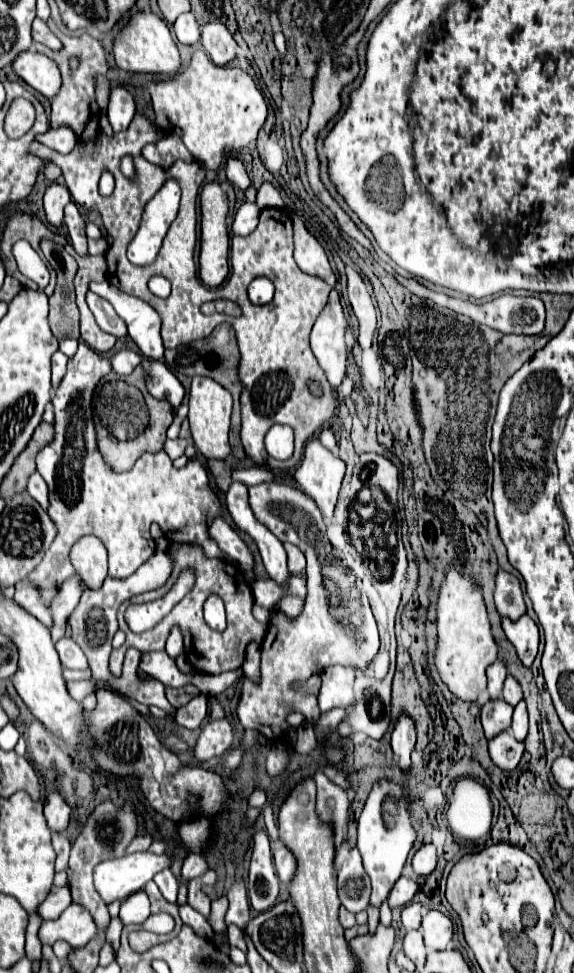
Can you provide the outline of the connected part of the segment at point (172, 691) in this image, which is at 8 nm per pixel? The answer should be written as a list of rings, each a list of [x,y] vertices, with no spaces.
[[[166,686],[166,698],[172,706],[184,706],[186,702],[190,702],[192,698],[200,694],[200,690],[196,686],[184,686],[184,688],[172,688],[172,686]]]

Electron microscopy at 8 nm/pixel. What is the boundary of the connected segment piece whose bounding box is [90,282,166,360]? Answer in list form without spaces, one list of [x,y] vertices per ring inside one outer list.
[[[90,282],[90,292],[96,292],[96,294],[100,294],[112,302],[118,316],[128,326],[130,338],[142,350],[142,356],[146,356],[150,360],[162,360],[164,358],[166,348],[164,348],[162,336],[160,336],[162,322],[160,322],[158,312],[148,302],[144,302],[136,296],[120,294],[120,290],[116,290],[110,284]]]

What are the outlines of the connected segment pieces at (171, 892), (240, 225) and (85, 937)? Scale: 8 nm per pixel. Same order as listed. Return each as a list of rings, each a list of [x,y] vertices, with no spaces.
[[[162,870],[160,874],[156,874],[154,882],[158,884],[162,896],[164,896],[168,902],[176,904],[176,898],[178,898],[178,882],[176,882],[174,874],[172,874],[170,870]]]
[[[244,202],[240,206],[240,210],[236,212],[232,232],[240,234],[240,236],[246,236],[256,228],[256,222],[258,222],[258,206],[256,206],[256,202]]]
[[[82,904],[68,906],[56,920],[46,920],[40,926],[42,944],[54,944],[56,940],[66,940],[72,948],[80,948],[86,946],[96,936],[98,926]]]

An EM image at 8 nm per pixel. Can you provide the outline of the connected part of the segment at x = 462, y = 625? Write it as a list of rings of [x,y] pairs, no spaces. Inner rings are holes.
[[[448,570],[438,598],[436,668],[452,694],[462,700],[476,702],[478,696],[486,690],[486,668],[492,660],[496,660],[496,642],[490,632],[480,588],[456,570]]]

